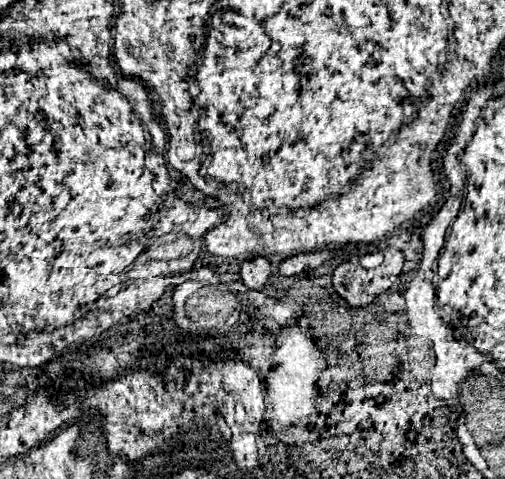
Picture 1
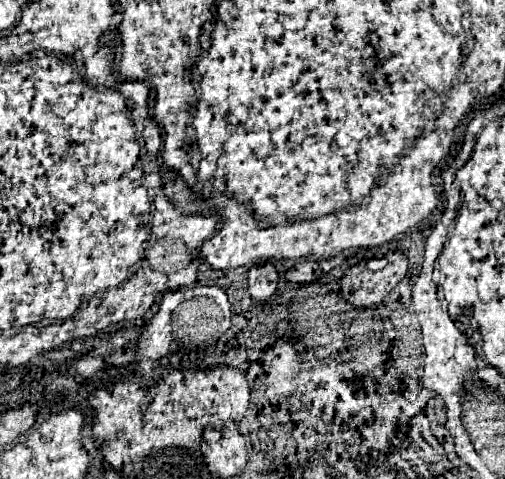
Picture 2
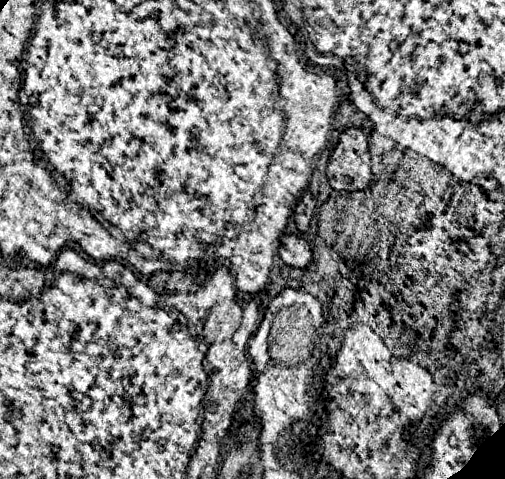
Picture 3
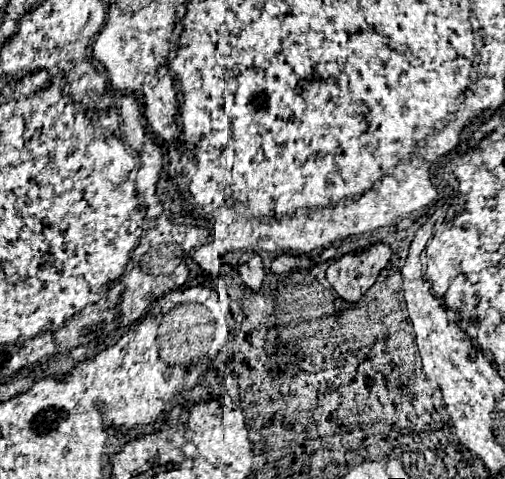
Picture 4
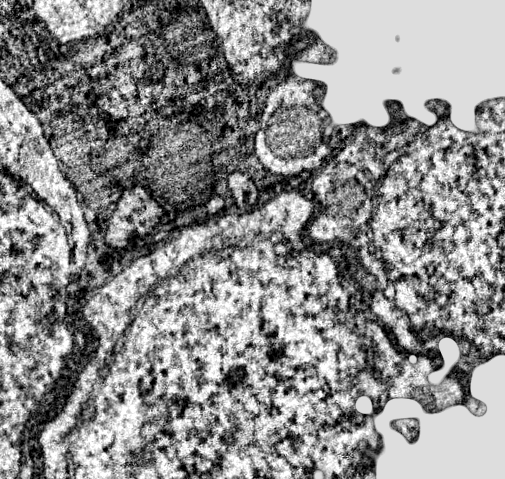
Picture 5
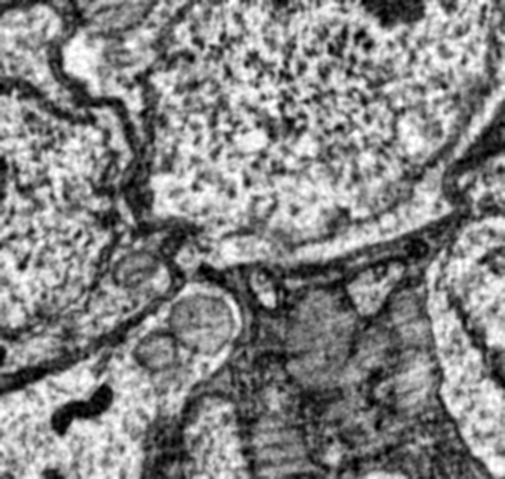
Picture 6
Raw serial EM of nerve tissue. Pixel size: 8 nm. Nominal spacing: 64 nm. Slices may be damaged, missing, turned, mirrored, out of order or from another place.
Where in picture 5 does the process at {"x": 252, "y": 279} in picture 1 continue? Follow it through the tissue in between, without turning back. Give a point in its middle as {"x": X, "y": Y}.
{"x": 244, "y": 193}

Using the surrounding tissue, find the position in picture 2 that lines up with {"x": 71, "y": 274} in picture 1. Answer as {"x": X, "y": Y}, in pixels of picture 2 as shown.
{"x": 65, "y": 271}

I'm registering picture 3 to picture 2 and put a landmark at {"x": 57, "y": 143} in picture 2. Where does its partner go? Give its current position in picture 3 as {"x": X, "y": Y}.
{"x": 62, "y": 348}

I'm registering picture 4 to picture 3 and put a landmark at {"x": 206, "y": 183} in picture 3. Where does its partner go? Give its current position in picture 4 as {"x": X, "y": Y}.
{"x": 274, "y": 153}

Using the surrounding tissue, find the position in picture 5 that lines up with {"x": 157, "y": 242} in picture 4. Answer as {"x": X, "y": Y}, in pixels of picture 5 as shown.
{"x": 349, "y": 219}

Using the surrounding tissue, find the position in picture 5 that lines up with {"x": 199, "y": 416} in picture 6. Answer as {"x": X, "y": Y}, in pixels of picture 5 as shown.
{"x": 270, "y": 46}

